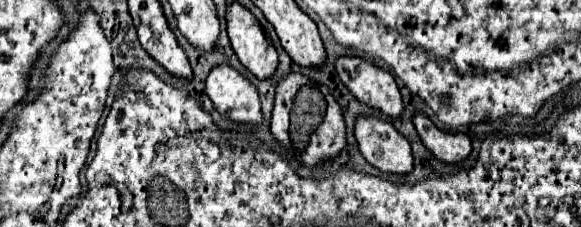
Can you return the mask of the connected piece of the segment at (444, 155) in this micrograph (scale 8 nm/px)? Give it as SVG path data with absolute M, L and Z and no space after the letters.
M413 114L415 130L419 132L423 144L443 162L461 162L471 152L471 140L465 134L449 134L439 130L425 114Z

